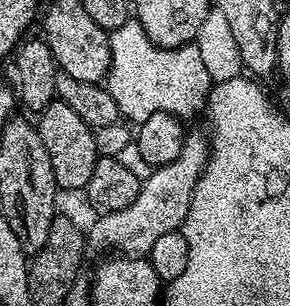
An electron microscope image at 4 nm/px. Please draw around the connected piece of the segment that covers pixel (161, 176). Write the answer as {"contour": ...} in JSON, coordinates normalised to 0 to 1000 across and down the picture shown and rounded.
{"contour":[[[645,441],[621,516],[607,529],[538,549],[486,592],[486,614],[469,654],[428,686],[355,693],[338,722],[303,745],[303,797],[314,814],[383,810],[383,827],[431,830],[452,843],[500,840],[524,817],[528,797],[562,771],[624,748],[676,621],[676,595],[710,552],[724,516],[724,477],[707,441]]]}

